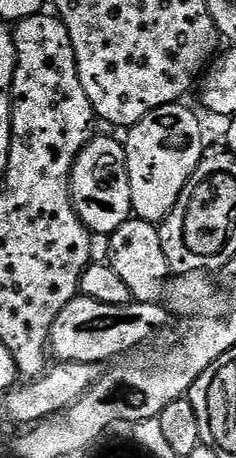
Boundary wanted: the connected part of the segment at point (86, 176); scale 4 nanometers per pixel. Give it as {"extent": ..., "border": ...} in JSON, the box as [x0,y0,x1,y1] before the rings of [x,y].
{"extent":[71,135,132,236],"border":[[[96,135],[81,150],[71,171],[71,201],[88,232],[110,236],[132,219],[127,150],[111,136]]]}

